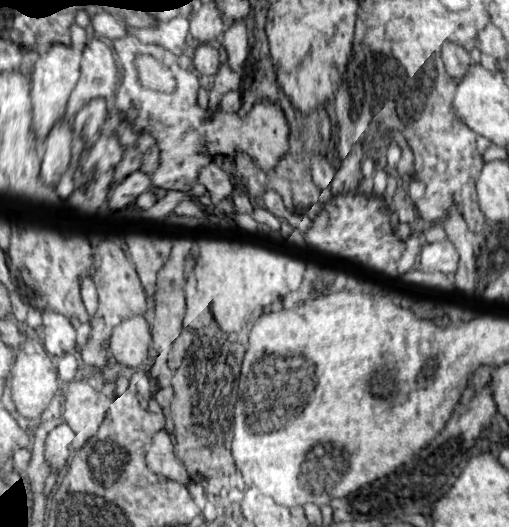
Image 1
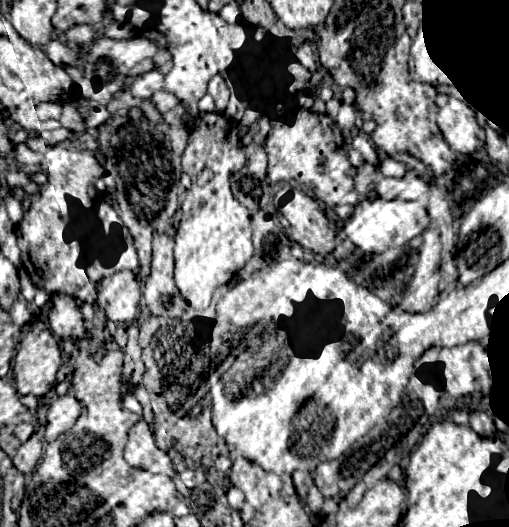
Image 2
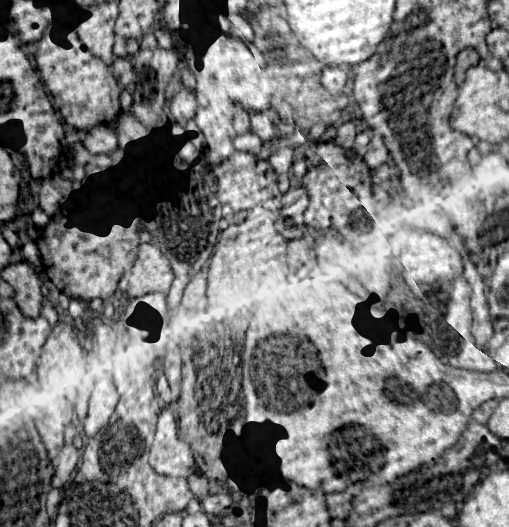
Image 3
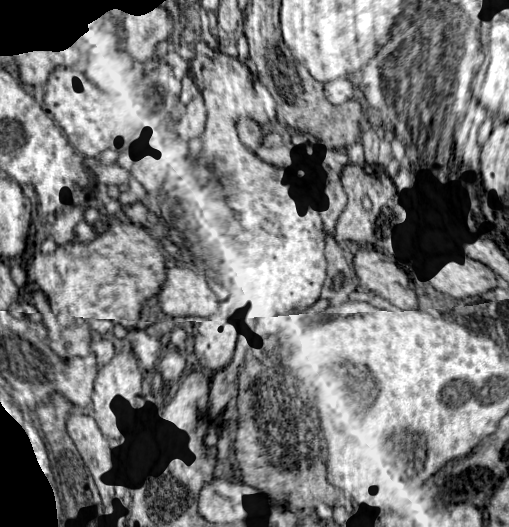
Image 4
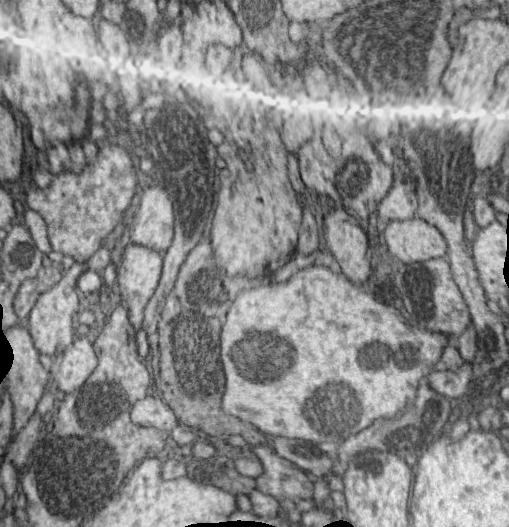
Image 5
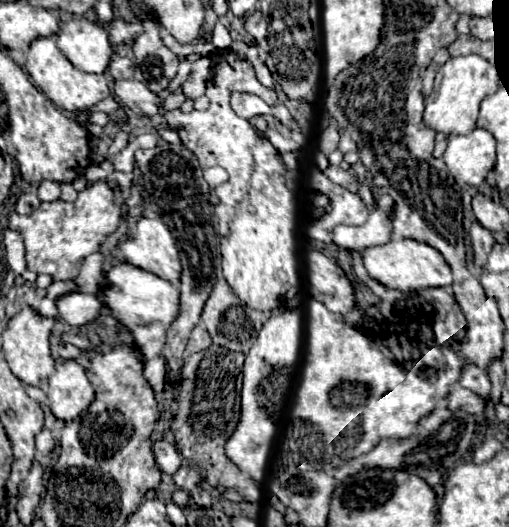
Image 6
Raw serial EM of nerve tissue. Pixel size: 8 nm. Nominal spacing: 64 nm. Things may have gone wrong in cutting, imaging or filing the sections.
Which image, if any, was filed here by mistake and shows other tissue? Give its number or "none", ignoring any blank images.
none

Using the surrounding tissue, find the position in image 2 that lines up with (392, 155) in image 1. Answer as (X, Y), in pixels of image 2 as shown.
(346, 92)

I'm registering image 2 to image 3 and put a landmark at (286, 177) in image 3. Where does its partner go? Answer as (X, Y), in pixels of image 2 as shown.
(252, 130)

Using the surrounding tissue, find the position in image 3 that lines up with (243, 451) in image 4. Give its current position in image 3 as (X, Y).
(186, 399)

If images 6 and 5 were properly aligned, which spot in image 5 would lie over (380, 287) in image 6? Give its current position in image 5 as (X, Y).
(396, 259)

